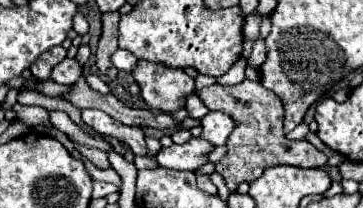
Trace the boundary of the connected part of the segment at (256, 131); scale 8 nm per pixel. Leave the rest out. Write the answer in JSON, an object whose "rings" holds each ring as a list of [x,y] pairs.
{"rings":[[[244,80],[238,86],[220,86],[212,84],[202,90],[196,90],[198,98],[206,104],[208,110],[220,110],[230,114],[236,120],[236,128],[228,138],[228,154],[216,164],[216,172],[224,176],[230,192],[236,190],[238,184],[248,182],[252,184],[266,168],[270,166],[304,166],[304,168],[322,168],[328,162],[328,156],[314,148],[306,140],[288,140],[282,130],[282,116],[284,108],[280,98],[266,90],[260,82]]]}

